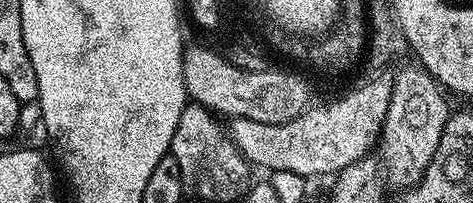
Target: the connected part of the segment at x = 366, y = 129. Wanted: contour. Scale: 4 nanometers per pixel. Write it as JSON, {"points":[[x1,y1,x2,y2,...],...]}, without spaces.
{"points":[[375,75,370,79,372,81,363,81,356,89,349,90,344,97,328,105,316,104,285,123,257,123,257,119,232,117,229,121,231,142,252,166,260,165,271,173,293,172,304,179,323,177,326,173,338,175,349,163,357,163,357,159,368,156,381,137,392,78]]}

